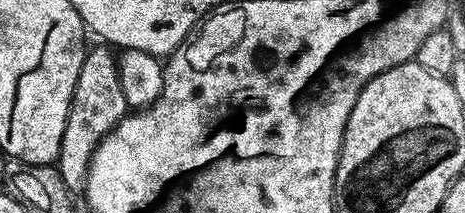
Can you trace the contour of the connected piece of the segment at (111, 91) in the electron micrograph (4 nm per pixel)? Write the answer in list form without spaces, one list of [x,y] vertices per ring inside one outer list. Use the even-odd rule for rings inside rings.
[[[96,44],[93,50],[91,47],[82,60],[82,72],[78,72],[78,84],[74,88],[66,132],[62,132],[62,148],[54,163],[68,191],[83,191],[94,148],[98,148],[101,140],[129,113],[130,108],[126,104],[126,96],[122,96],[122,84],[118,80],[116,60],[117,55],[104,44]]]

